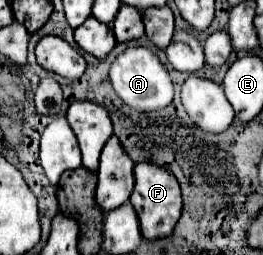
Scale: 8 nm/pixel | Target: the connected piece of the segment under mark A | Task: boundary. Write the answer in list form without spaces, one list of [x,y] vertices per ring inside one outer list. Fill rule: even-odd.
[[[131,47],[125,49],[121,55],[117,55],[117,59],[111,65],[109,79],[113,83],[115,93],[121,97],[121,101],[141,113],[167,107],[173,101],[173,81],[169,79],[169,73],[159,63],[157,55],[145,47]]]

